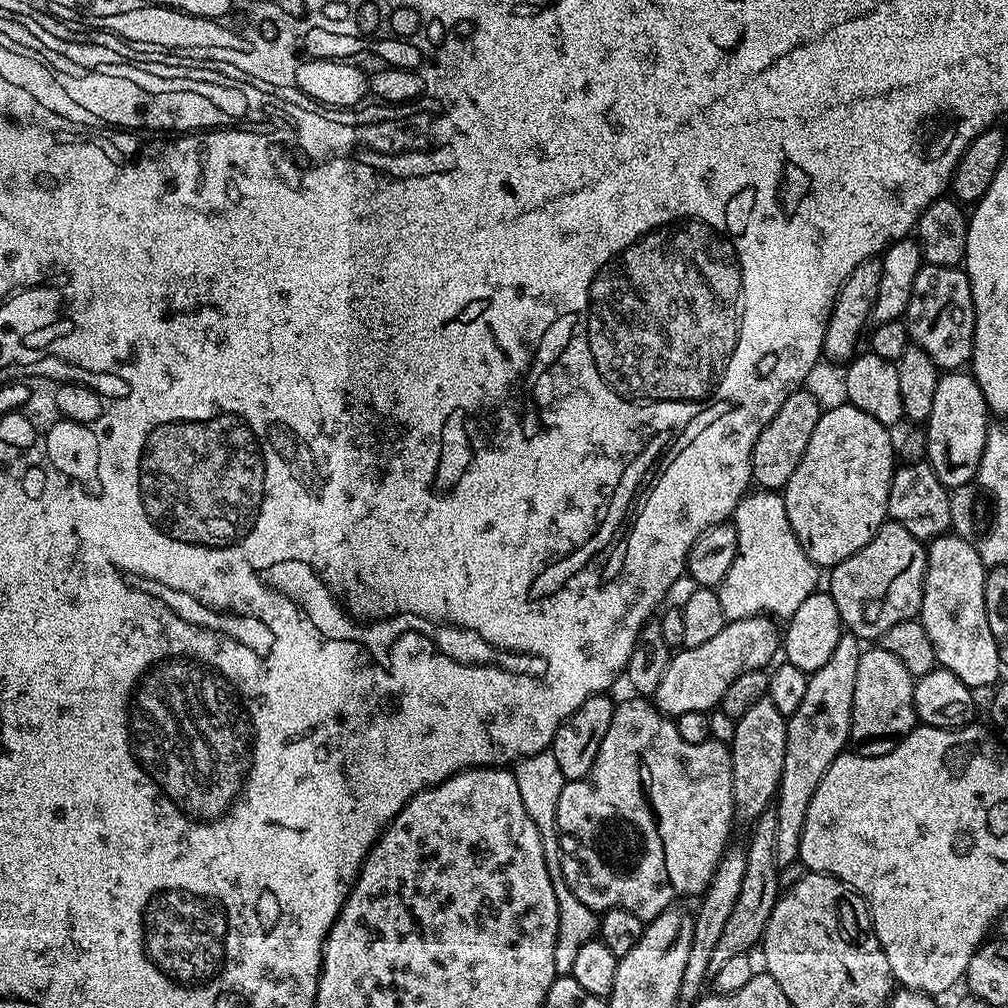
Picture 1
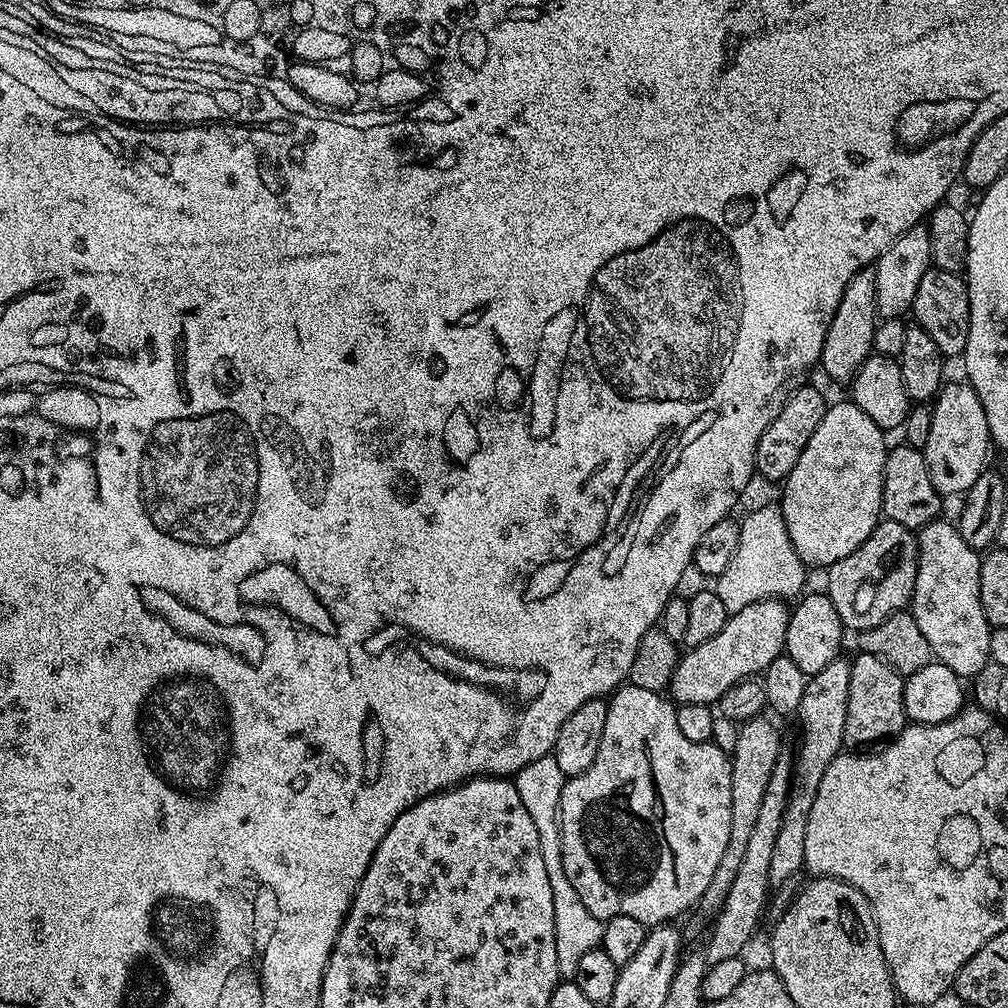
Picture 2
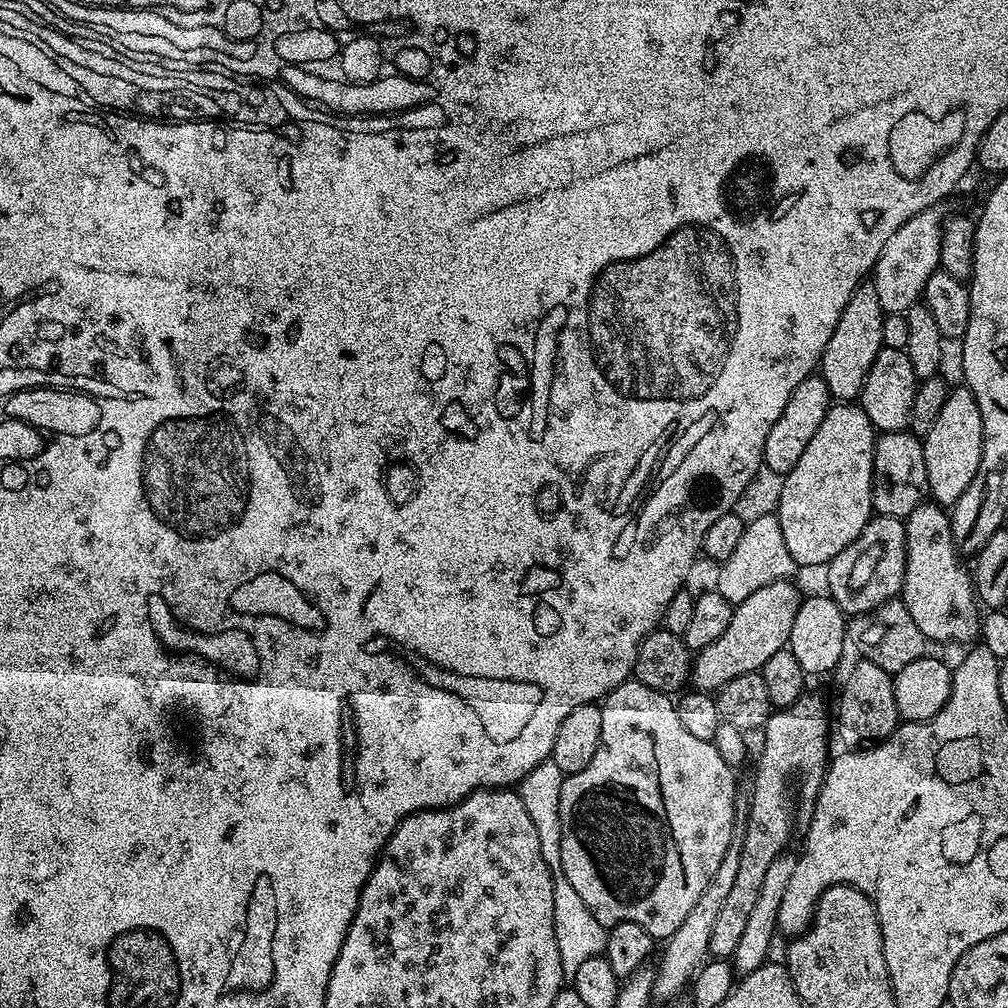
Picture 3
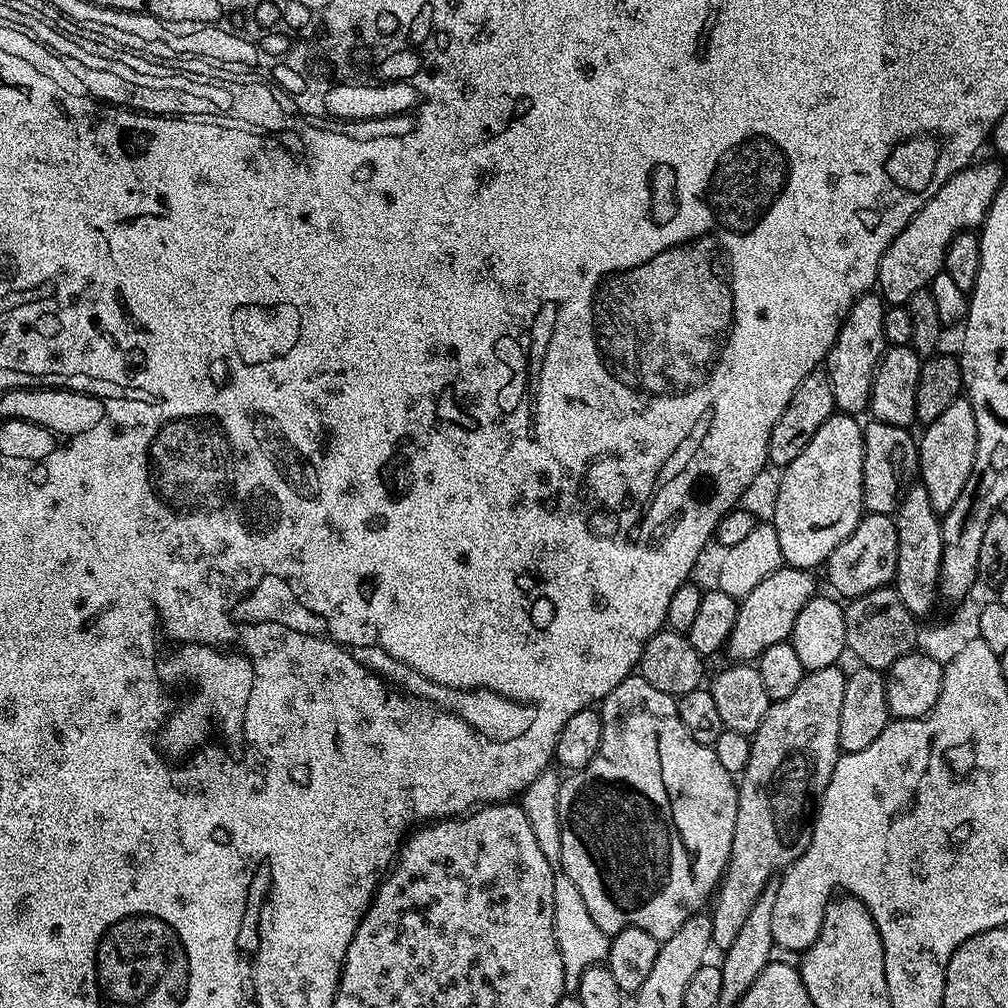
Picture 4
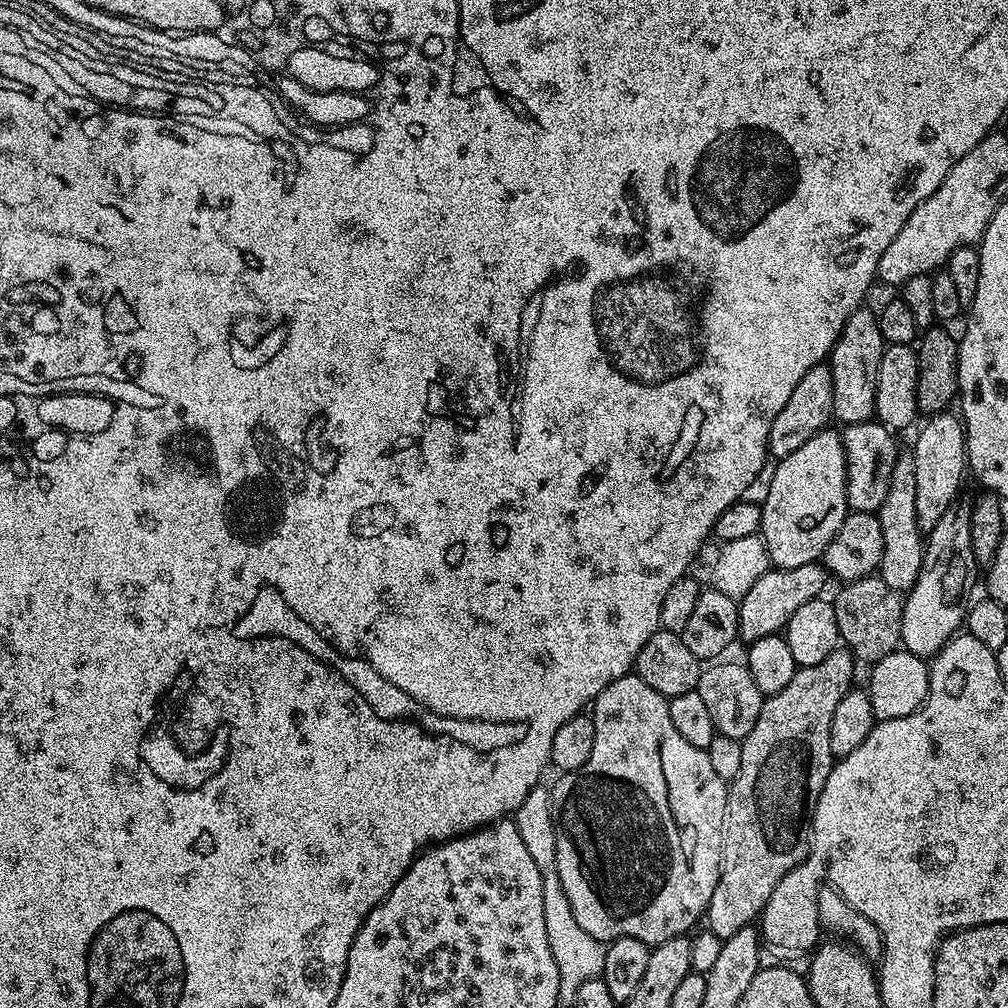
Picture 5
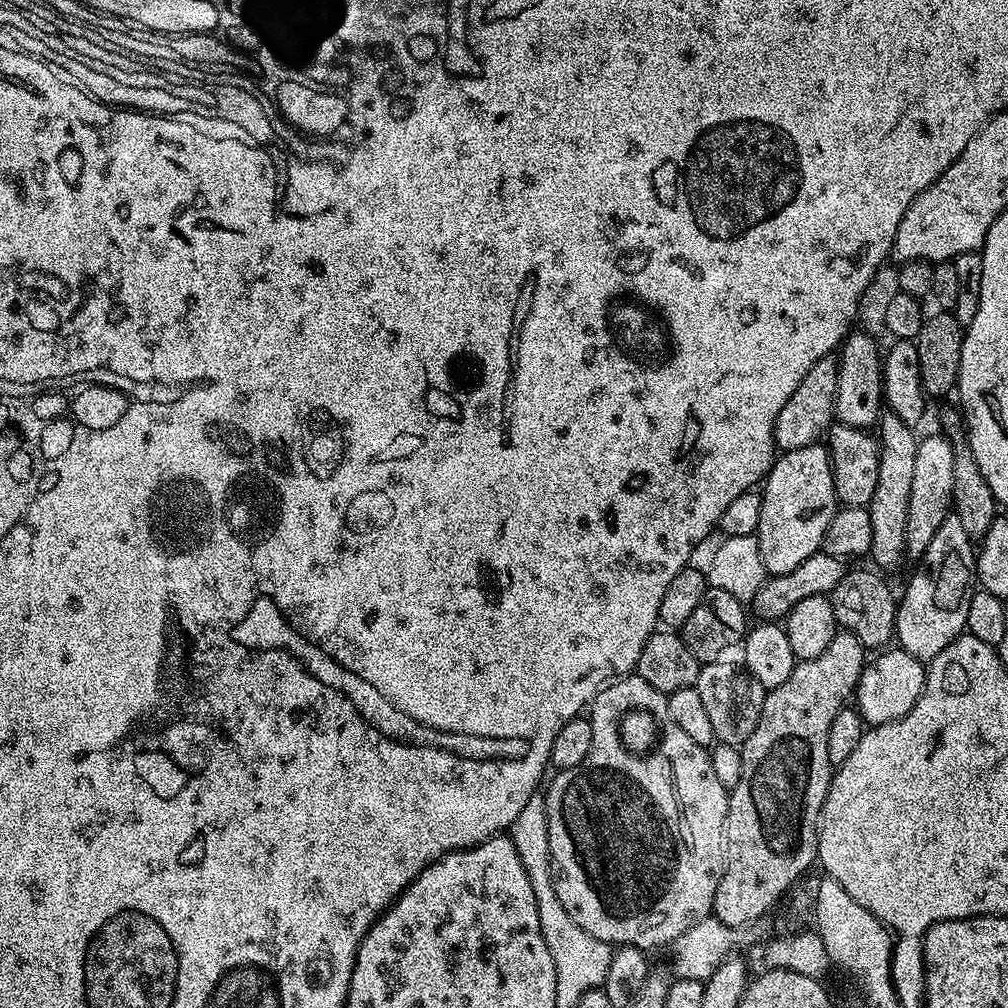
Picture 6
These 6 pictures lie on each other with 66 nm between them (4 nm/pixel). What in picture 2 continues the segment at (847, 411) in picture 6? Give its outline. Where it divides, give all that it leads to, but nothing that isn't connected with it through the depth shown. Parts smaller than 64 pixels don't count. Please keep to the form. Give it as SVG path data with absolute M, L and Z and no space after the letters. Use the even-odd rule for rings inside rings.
M869 266L860 268L850 282L846 282L842 302L838 302L838 310L834 310L834 318L828 324L826 338L822 342L822 354L819 367L832 380L847 385L858 374L862 362L873 355L874 334L878 323L876 310L876 270Z

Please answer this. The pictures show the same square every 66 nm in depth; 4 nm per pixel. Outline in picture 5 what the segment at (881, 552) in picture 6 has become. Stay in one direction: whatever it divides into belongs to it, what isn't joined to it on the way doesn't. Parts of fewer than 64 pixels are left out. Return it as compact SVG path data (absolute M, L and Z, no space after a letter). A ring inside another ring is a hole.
M904 450L896 459L890 478L890 490L878 513L884 543L878 575L886 582L886 586L901 594L907 594L914 586L924 562L926 540L922 535L922 525L918 522L917 495L918 481L914 479L914 458L911 451Z

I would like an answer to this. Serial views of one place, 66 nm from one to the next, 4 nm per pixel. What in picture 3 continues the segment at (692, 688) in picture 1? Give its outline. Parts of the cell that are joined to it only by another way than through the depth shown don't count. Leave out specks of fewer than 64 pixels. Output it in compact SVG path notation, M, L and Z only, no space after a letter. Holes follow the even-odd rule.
M791 579L770 582L770 586L754 590L750 598L733 607L730 626L726 626L722 638L695 653L690 677L693 689L715 693L716 689L726 686L730 678L738 678L738 674L759 672L773 654L788 647L790 630L794 627L794 617L798 615L802 599L802 592L792 583Z

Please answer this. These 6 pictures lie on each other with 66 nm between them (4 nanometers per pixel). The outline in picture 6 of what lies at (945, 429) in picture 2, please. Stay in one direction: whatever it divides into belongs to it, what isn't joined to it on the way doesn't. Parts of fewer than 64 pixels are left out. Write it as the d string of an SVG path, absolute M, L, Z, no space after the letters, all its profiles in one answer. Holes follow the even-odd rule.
M943 434L928 436L918 443L918 458L914 458L914 478L910 485L910 506L906 510L906 542L905 553L909 557L919 558L924 555L926 546L930 546L930 538L938 526L950 514L952 508L952 491L954 490L954 474L952 473L952 443Z

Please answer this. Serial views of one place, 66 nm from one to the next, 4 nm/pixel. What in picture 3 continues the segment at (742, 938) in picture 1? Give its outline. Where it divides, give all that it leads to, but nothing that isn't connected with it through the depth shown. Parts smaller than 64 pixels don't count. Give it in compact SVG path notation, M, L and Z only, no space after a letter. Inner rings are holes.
M805 694L788 708L773 711L762 729L764 745L756 760L756 773L752 776L752 796L748 806L748 819L743 821L744 841L741 862L734 887L726 897L726 903L714 922L714 934L710 934L709 953L716 958L731 957L742 939L746 918L754 910L762 878L774 858L778 858L789 847L796 827L805 818L811 817L824 774L830 763L828 752L830 736L830 708L820 696Z

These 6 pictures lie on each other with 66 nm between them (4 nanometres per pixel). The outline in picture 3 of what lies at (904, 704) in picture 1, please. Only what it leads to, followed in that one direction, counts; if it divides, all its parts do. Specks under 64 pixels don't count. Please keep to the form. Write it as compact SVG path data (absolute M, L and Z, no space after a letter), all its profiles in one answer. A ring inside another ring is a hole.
M857 659L855 663L844 680L840 705L834 708L835 735L836 732L840 735L843 747L848 750L886 739L902 720L898 702L894 702L893 673L882 670L882 666L874 666L874 662L869 660Z

